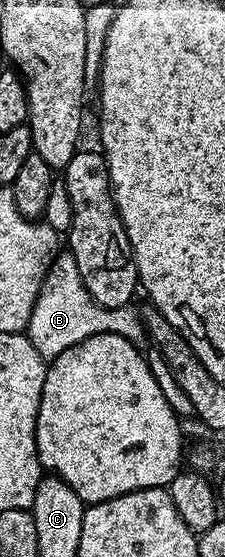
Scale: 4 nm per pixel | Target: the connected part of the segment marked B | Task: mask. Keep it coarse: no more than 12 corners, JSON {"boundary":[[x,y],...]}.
{"boundary":[[54,255],[25,334],[46,361],[105,332],[141,349],[132,306],[104,307]]}

